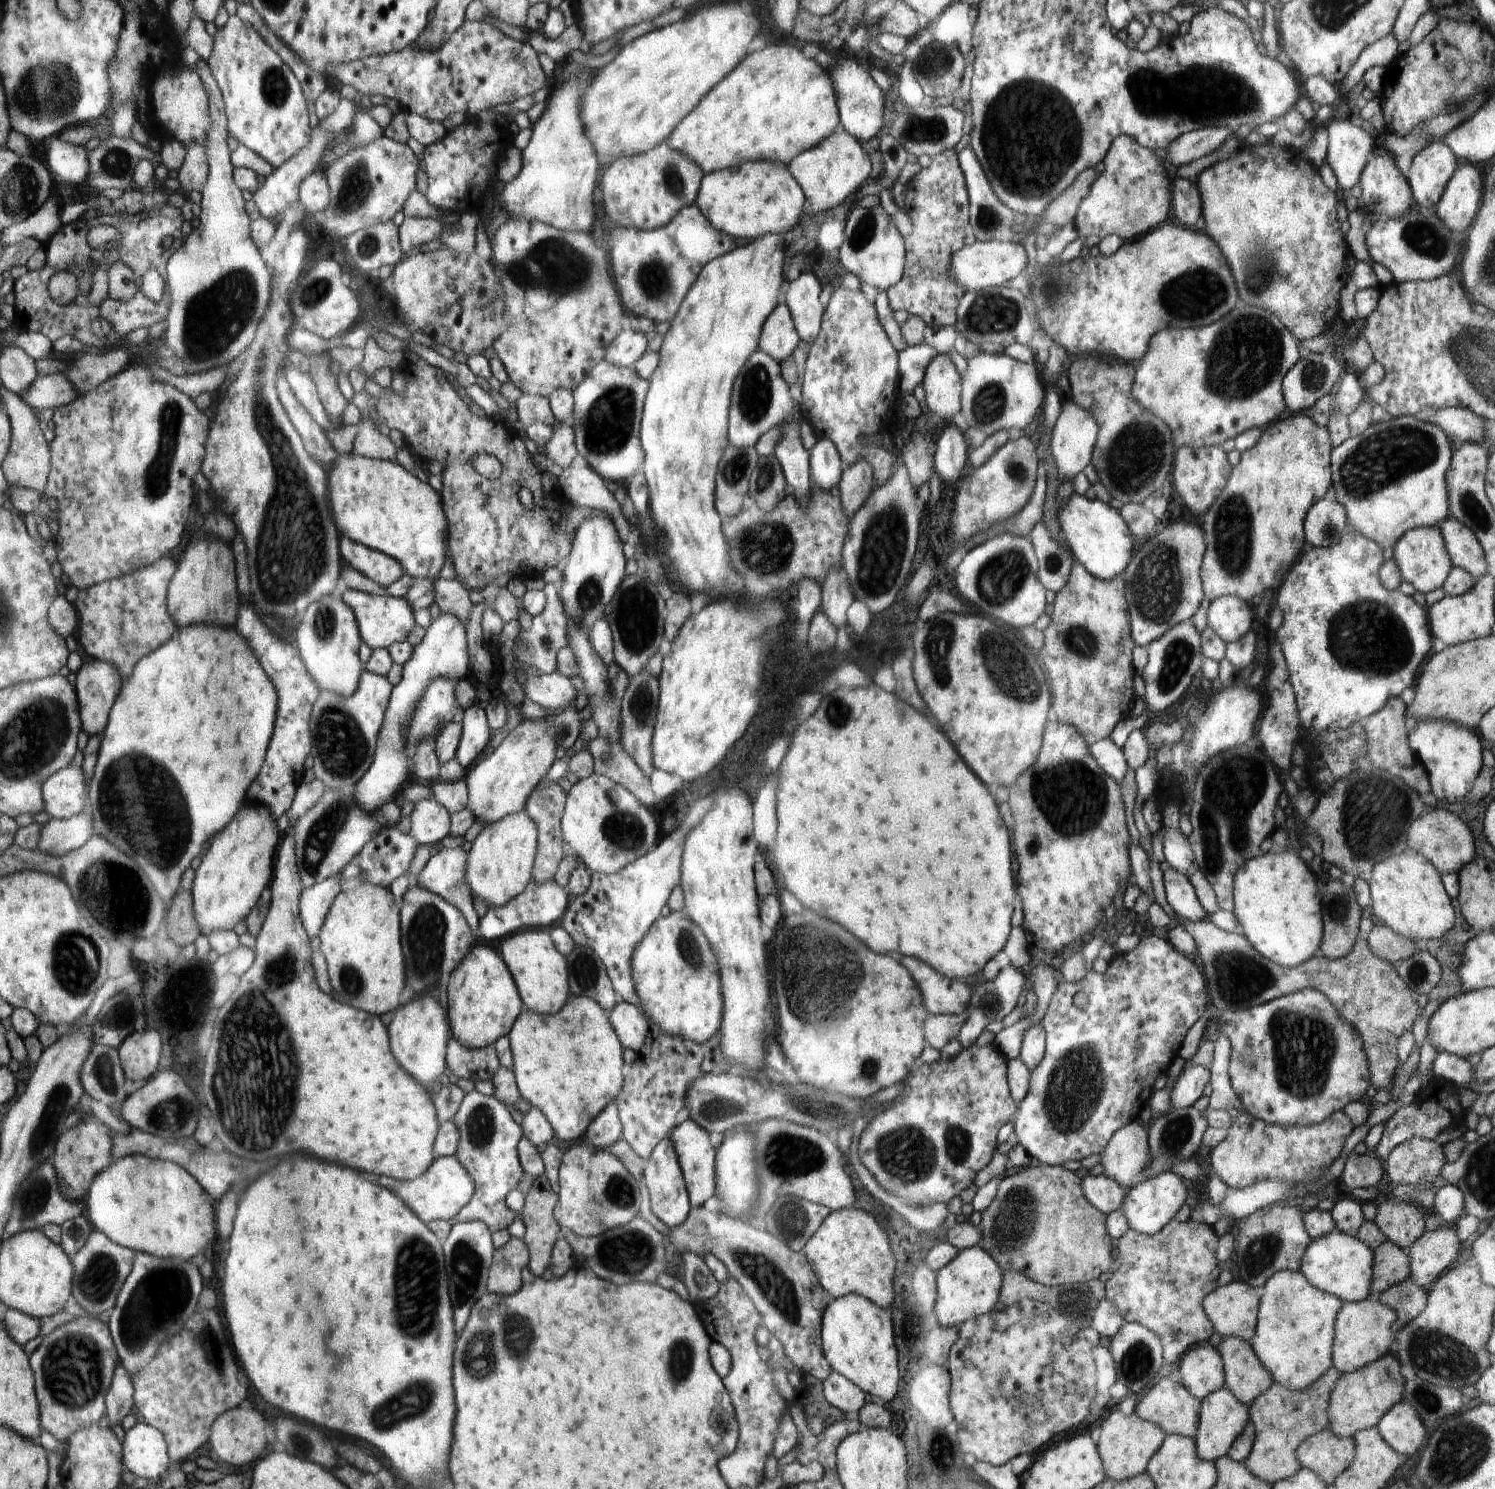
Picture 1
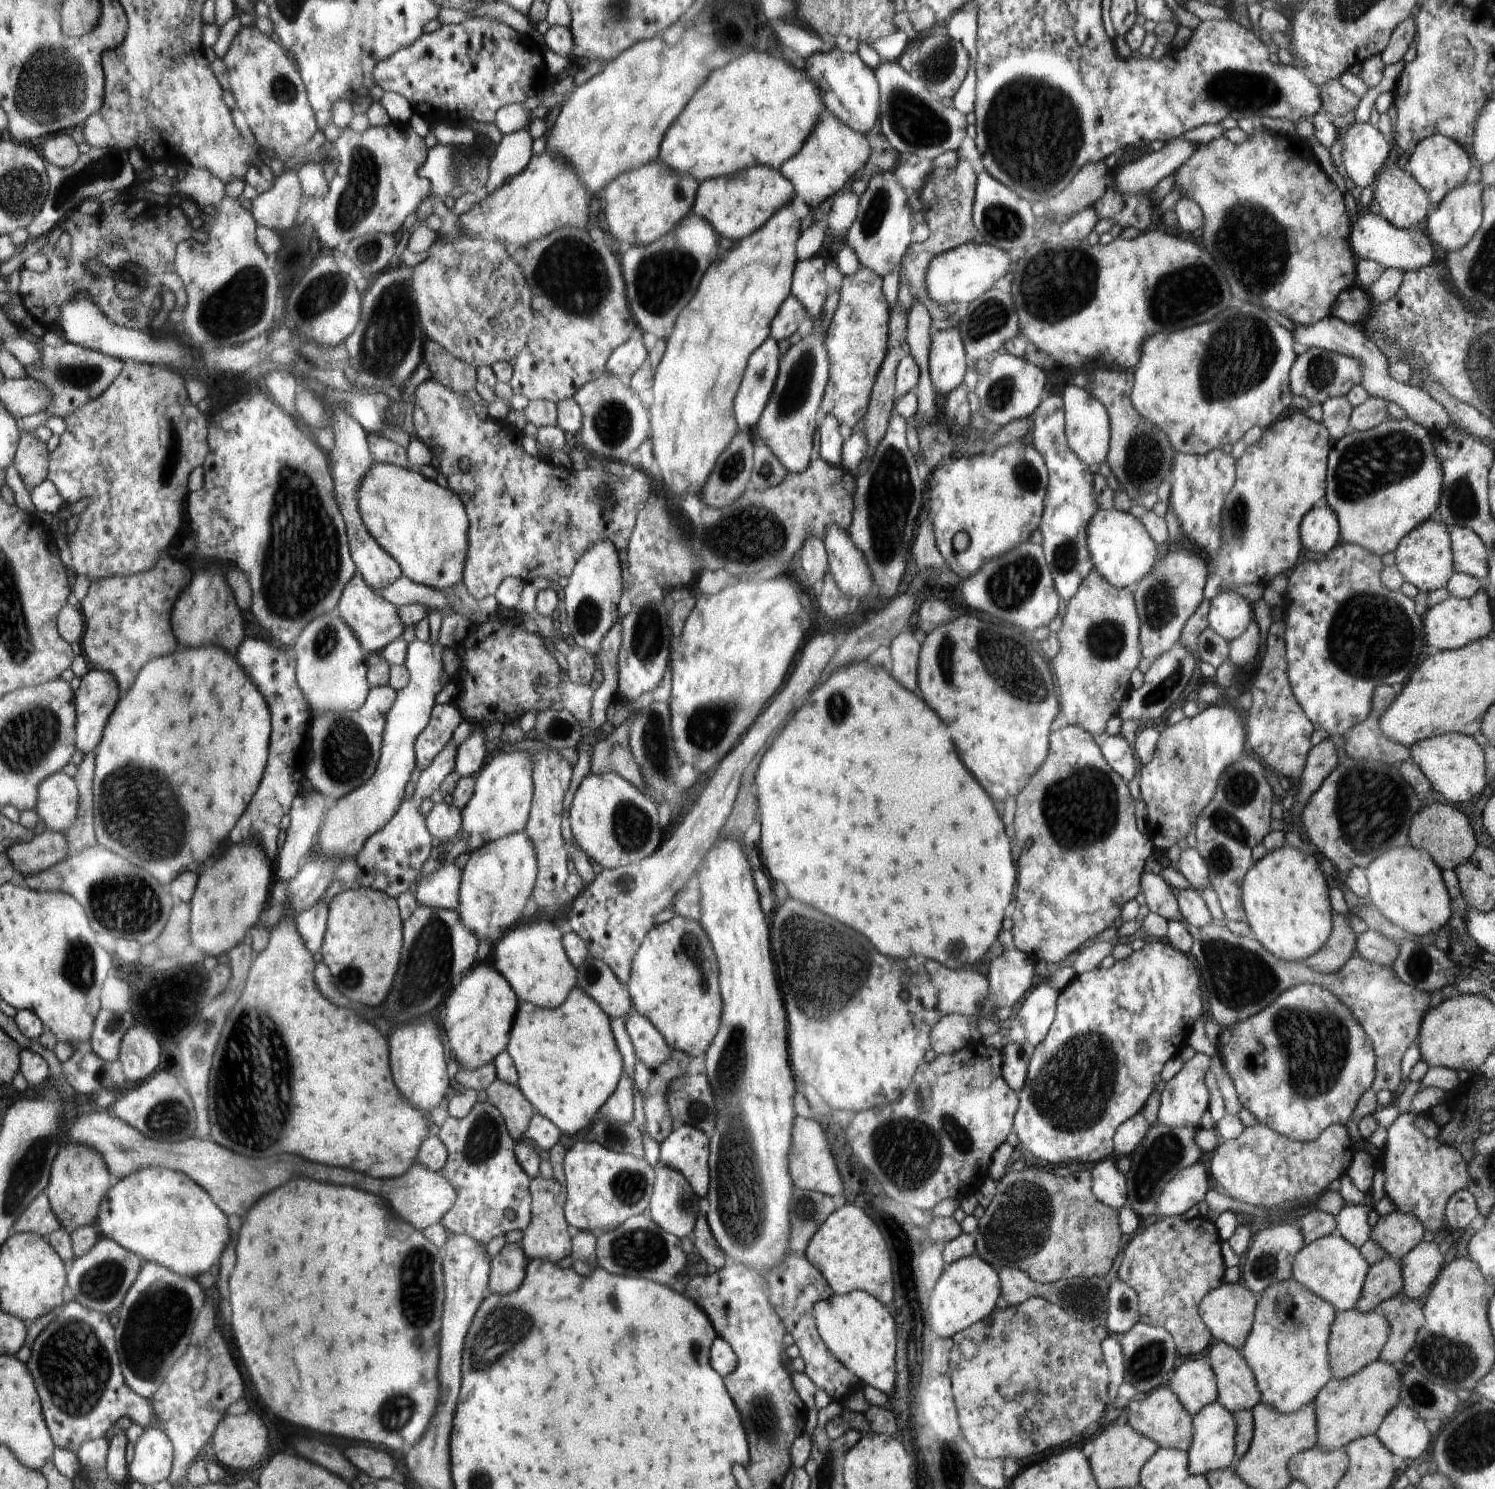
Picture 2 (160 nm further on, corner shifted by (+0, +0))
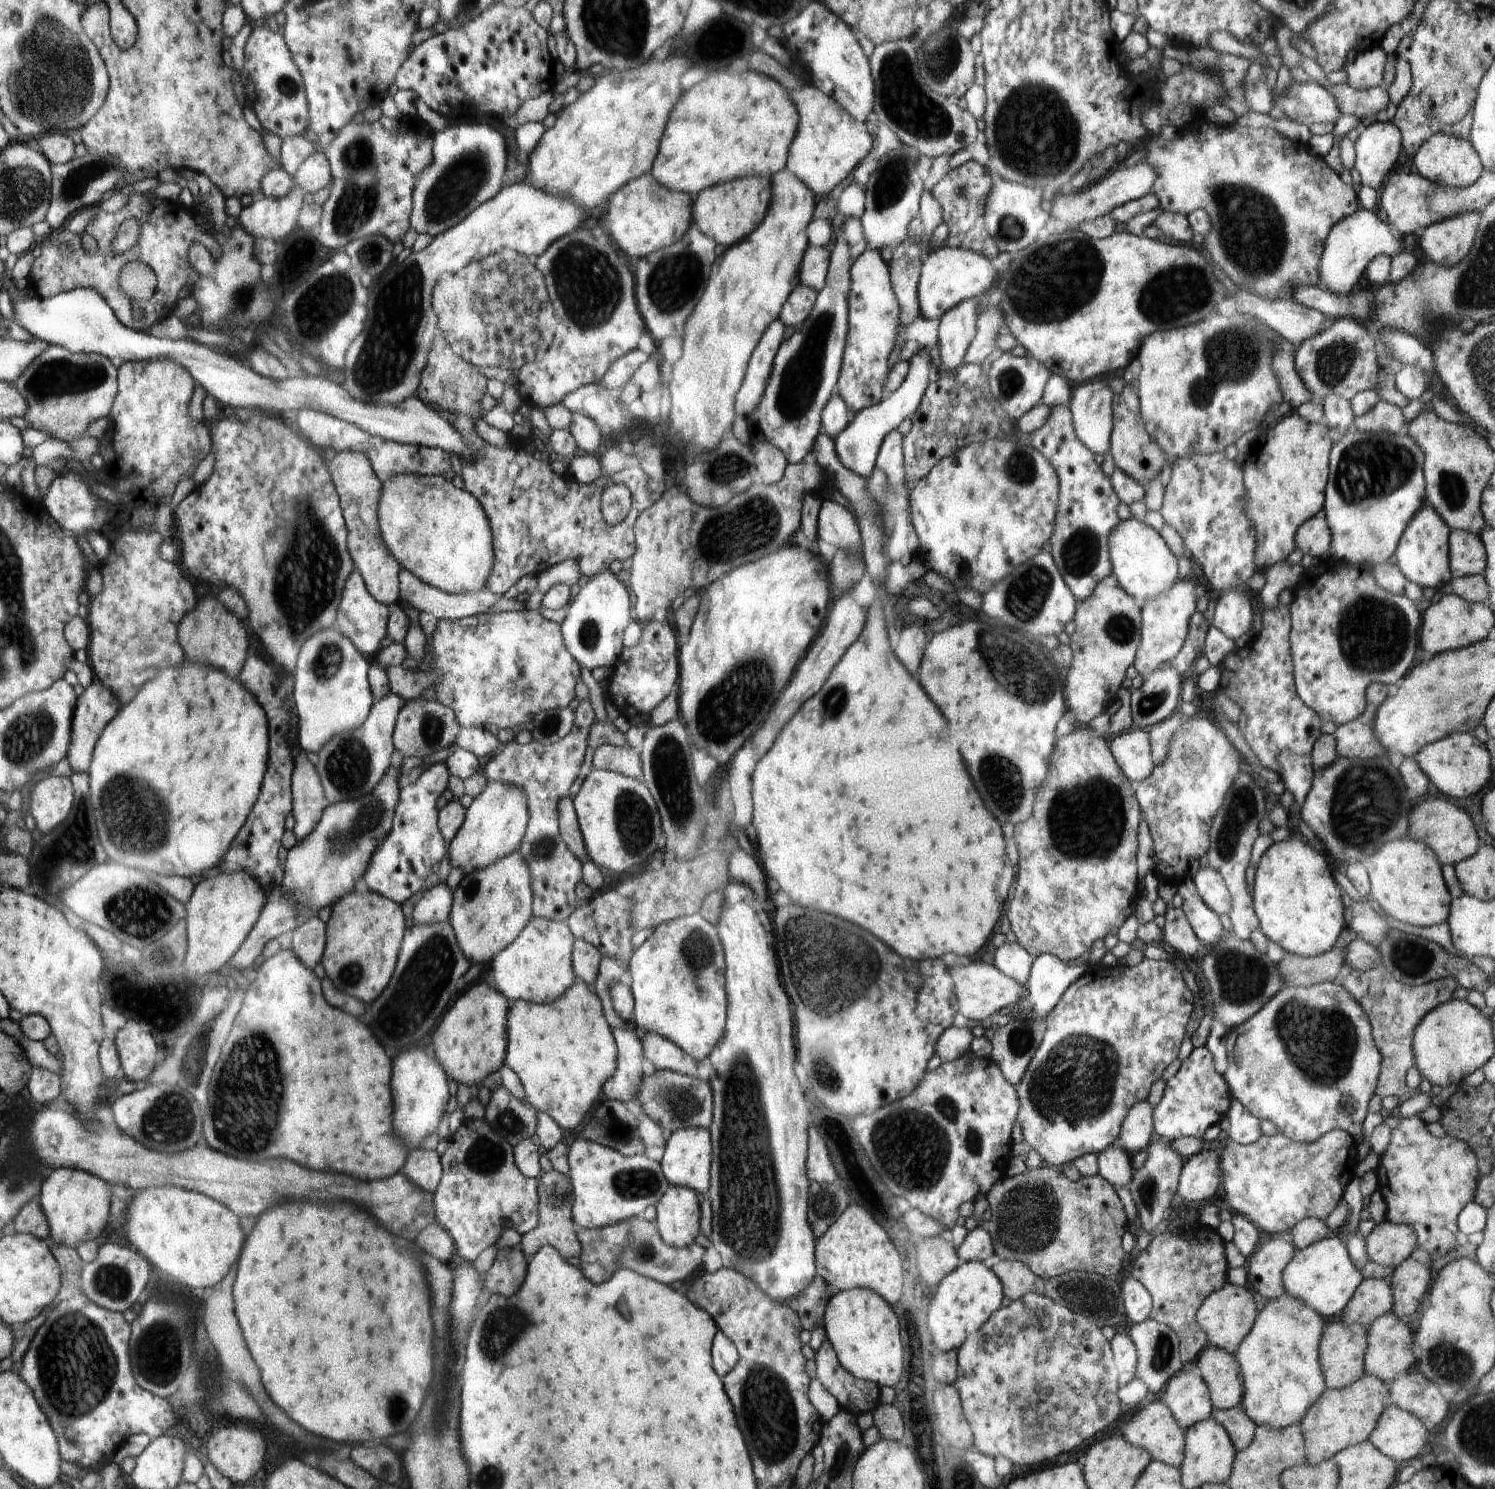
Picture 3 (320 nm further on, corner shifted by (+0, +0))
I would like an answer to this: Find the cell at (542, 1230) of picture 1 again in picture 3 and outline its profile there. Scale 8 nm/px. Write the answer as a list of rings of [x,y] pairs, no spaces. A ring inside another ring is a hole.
[[[551,1170],[540,1176],[538,1193],[539,1193],[539,1224],[535,1229],[532,1229],[528,1233],[521,1235],[520,1248],[528,1260],[534,1257],[544,1245],[553,1246],[566,1260],[568,1258],[574,1258],[574,1256],[580,1256],[580,1252],[583,1252],[583,1248],[580,1248],[579,1238],[576,1238],[576,1232],[574,1232],[574,1222],[572,1222],[572,1215],[570,1214],[570,1208],[572,1206],[572,1189],[573,1182],[569,1175],[562,1174],[560,1171]],[[560,1186],[568,1186],[566,1190],[560,1188]]]

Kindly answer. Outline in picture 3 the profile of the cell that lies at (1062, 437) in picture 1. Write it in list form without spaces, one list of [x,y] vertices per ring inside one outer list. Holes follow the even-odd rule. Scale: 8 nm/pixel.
[[[1107,377],[1080,384],[1069,406],[1076,436],[1095,455],[1105,454],[1113,431],[1113,393]]]

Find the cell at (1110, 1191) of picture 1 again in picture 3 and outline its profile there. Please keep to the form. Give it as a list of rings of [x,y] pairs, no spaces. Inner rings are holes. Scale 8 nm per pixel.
[[[1114,1141],[1108,1148],[1097,1154],[1099,1175],[1114,1188],[1127,1185],[1135,1171],[1132,1168],[1133,1154],[1124,1150],[1119,1141]]]

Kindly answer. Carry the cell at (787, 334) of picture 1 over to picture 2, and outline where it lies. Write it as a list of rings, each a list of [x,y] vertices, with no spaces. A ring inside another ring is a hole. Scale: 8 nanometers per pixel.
[[[788,295],[772,319],[770,337],[775,338],[777,342],[789,338],[798,330],[799,323],[808,320],[808,317],[804,305],[794,295]]]

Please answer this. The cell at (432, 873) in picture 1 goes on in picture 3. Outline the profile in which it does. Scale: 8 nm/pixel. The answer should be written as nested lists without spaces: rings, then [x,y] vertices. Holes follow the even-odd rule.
[[[438,884],[424,891],[422,899],[411,908],[413,922],[416,925],[446,922],[450,916],[453,891],[446,884]]]

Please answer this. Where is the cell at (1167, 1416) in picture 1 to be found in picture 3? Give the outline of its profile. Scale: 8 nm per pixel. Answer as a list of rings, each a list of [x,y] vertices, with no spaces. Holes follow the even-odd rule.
[[[1158,1396],[1154,1397],[1154,1404],[1148,1402],[1146,1410],[1142,1408],[1140,1412],[1136,1412],[1128,1420],[1122,1436],[1130,1444],[1145,1448],[1152,1461],[1158,1461],[1173,1467],[1180,1467],[1182,1464],[1185,1451],[1185,1431],[1179,1427],[1170,1409],[1160,1403]]]

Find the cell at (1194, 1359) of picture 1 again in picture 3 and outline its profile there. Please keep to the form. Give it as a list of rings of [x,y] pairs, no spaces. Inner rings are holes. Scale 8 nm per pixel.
[[[1197,1371],[1172,1375],[1158,1397],[1164,1400],[1184,1431],[1213,1416],[1214,1408],[1208,1387]]]

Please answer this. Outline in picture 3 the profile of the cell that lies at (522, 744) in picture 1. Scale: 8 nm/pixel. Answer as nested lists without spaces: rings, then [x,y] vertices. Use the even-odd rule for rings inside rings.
[[[487,781],[486,788],[465,809],[465,819],[451,840],[448,853],[450,866],[460,868],[465,875],[486,869],[501,858],[519,850],[526,836],[530,815],[525,794],[514,785]]]

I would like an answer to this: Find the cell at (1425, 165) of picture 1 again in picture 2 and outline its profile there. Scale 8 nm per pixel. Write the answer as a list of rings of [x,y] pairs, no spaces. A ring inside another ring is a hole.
[[[1434,134],[1420,141],[1412,155],[1407,156],[1407,161],[1405,161],[1408,172],[1422,186],[1426,196],[1434,205],[1438,205],[1440,200],[1451,190],[1467,182],[1466,175],[1474,164],[1468,148],[1463,147],[1450,137],[1440,134]]]

